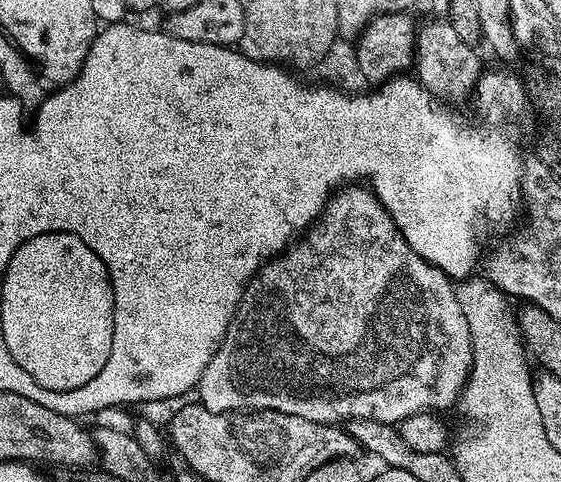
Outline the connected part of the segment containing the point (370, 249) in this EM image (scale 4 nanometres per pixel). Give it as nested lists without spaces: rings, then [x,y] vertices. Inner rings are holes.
[[[346,185],[340,188],[325,204],[325,208],[325,223],[313,231],[313,239],[309,239],[305,247],[297,247],[293,255],[285,255],[281,263],[273,263],[273,267],[269,267],[269,271],[265,271],[265,275],[253,283],[253,291],[249,291],[249,311],[245,311],[249,327],[245,327],[245,335],[241,335],[241,371],[245,371],[245,375],[257,383],[257,387],[261,387],[261,399],[265,399],[265,403],[273,403],[273,411],[316,423],[341,425],[353,418],[367,418],[397,425],[420,411],[442,409],[452,403],[454,406],[460,400],[461,391],[469,379],[473,351],[471,330],[459,306],[454,280],[427,262],[423,255],[415,253],[415,249],[411,249],[399,224],[392,215],[386,213],[385,207],[368,186]]]

